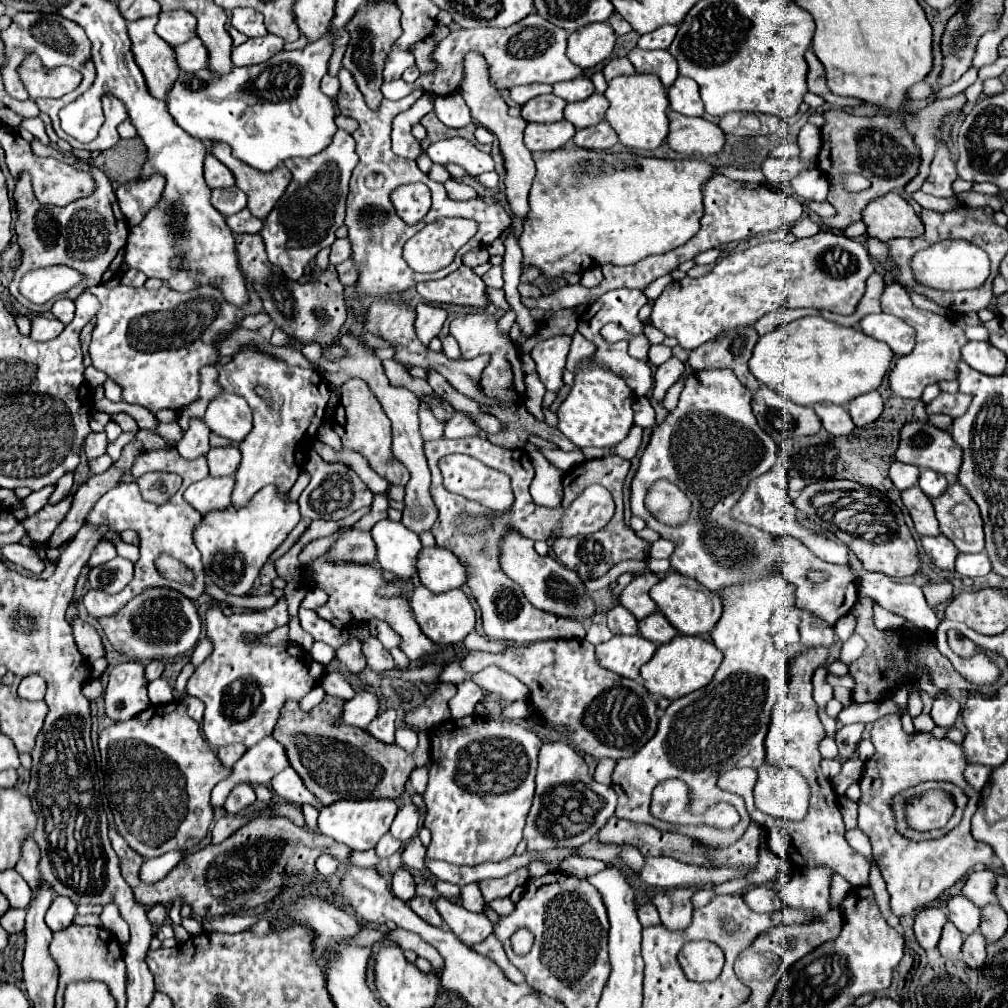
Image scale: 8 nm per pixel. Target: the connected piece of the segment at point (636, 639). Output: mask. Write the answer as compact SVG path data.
M617 635L595 647L597 663L621 677L639 679L641 665L653 657L657 645L641 635Z

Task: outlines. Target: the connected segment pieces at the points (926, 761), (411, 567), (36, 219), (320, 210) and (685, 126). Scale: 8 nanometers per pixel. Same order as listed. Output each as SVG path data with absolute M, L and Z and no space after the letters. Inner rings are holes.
M885 715L873 723L871 741L875 745L875 755L863 767L863 775L859 781L861 801L859 801L859 829L871 839L873 857L879 865L879 871L887 883L887 891L891 895L891 909L897 917L905 913L913 913L915 909L925 907L935 901L945 889L955 885L967 871L971 871L977 863L991 865L993 849L985 843L979 843L971 837L971 817L977 811L979 791L971 789L963 777L969 761L961 745L949 739L935 739L931 733L913 733L907 735L901 725L899 715ZM921 781L951 781L959 785L967 795L969 803L965 809L963 821L949 831L947 835L931 841L913 843L895 833L895 821L889 807L889 801L897 791L907 787L915 787Z
M389 519L379 521L371 533L377 543L379 565L399 579L411 579L417 573L417 557L423 547L419 535Z
M75 159L75 167L91 173L91 177L95 179L95 191L89 197L75 199L73 203L69 203L65 207L39 203L33 195L31 179L27 177L27 173L23 177L19 177L17 187L13 191L15 209L17 209L15 233L17 233L17 243L23 251L23 261L15 271L9 291L17 299L17 303L22 304L32 313L42 314L50 311L53 300L38 306L19 293L19 281L27 271L59 263L59 265L69 265L69 267L85 273L85 279L64 295L74 301L87 287L103 285L109 279L113 279L119 273L119 265L125 255L129 227L119 209L119 203L117 203L117 197L115 197L115 191L111 187L109 179L105 177L105 173L101 173L97 167L91 167L89 163Z
M337 131L331 145L319 153L319 157L311 157L311 161L291 159L285 161L285 167L291 171L293 179L275 205L275 209L265 219L261 229L261 237L267 247L269 261L283 269L283 273L291 279L299 279L305 273L309 261L325 247L335 241L335 231L343 225L345 199L349 193L349 179L357 165L355 141L347 131ZM293 247L293 257L283 257Z
M669 111L669 121L671 131L667 143L673 151L703 159L721 153L725 145L725 133L719 125L703 117L687 117L675 111Z

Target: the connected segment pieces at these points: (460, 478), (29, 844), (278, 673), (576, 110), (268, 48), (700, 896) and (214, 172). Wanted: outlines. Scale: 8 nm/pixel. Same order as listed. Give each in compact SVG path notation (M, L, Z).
M455 453L455 455L447 455L439 461L439 469L443 473L443 479L445 479L445 485L449 491L457 493L457 495L463 495L471 501L477 501L481 505L485 505L487 509L491 509L491 513L499 515L499 513L509 513L511 511L511 505L513 505L513 489L511 489L511 481L505 473L499 473L487 465L483 465L481 461L469 457L469 455L461 455L461 453Z
M29 837L23 841L21 847L21 859L15 865L15 871L27 881L31 883L31 889L35 891L39 881L41 881L41 873L39 873L39 845L35 845L35 841Z
M279 599L275 607L259 613L235 613L225 617L217 605L205 613L207 639L213 643L211 655L195 669L189 679L189 695L205 703L203 733L211 747L243 743L257 745L263 737L273 733L283 703L291 697L301 701L323 679L325 667L311 659L299 645L287 641L281 645L263 645L247 637L261 637L287 623L287 601Z
M593 93L585 101L569 103L565 107L565 119L571 121L577 129L581 127L591 127L595 123L601 123L605 119L605 111L609 107L609 101L605 95Z
M267 33L265 37L251 37L243 45L233 47L231 59L235 65L257 65L267 59L271 59L275 53L283 51L285 41L273 33Z
M699 889L699 891L695 893L695 897L693 897L693 909L699 909L699 907L707 905L713 897L715 897L715 895L713 895L711 889Z
M211 153L205 157L205 181L211 189L235 185L233 173L221 161L217 161Z

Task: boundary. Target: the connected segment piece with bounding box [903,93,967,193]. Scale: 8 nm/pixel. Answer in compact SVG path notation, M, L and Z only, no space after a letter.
M957 93L949 99L937 99L931 101L927 107L917 111L917 123L913 129L913 137L915 137L915 145L919 147L921 153L921 163L919 163L919 173L913 177L915 181L909 181L903 187L903 193L915 193L921 189L921 185L925 183L927 175L929 175L929 165L933 161L935 149L937 149L937 133L941 129L943 119L949 113L961 111L967 103L965 93Z

